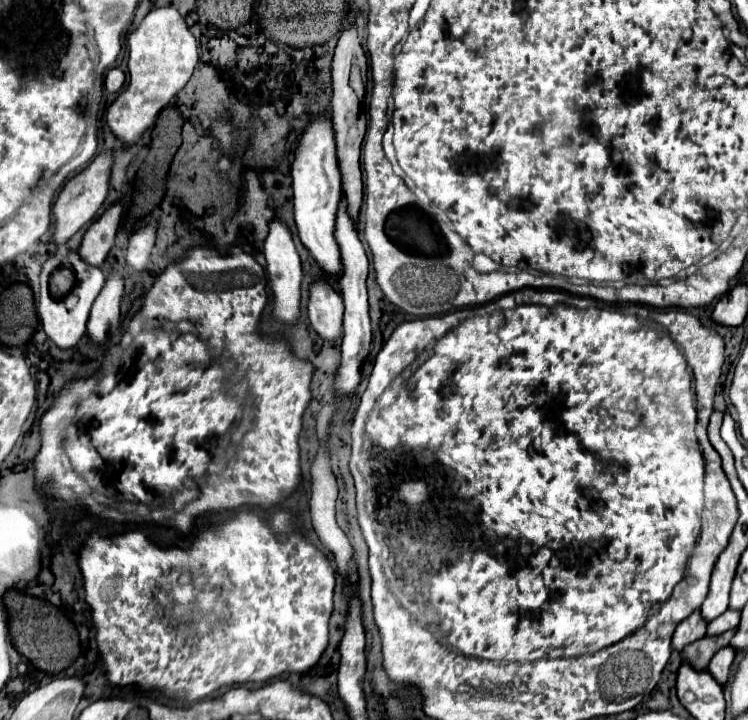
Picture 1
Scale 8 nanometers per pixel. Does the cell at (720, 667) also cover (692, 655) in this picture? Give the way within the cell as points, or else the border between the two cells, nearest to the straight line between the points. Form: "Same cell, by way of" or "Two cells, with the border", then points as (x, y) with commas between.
Two cells, with the border (707, 671), (710, 660), (712, 660), (712, 658), (720, 650), (723, 650), (726, 646), (730, 645)

